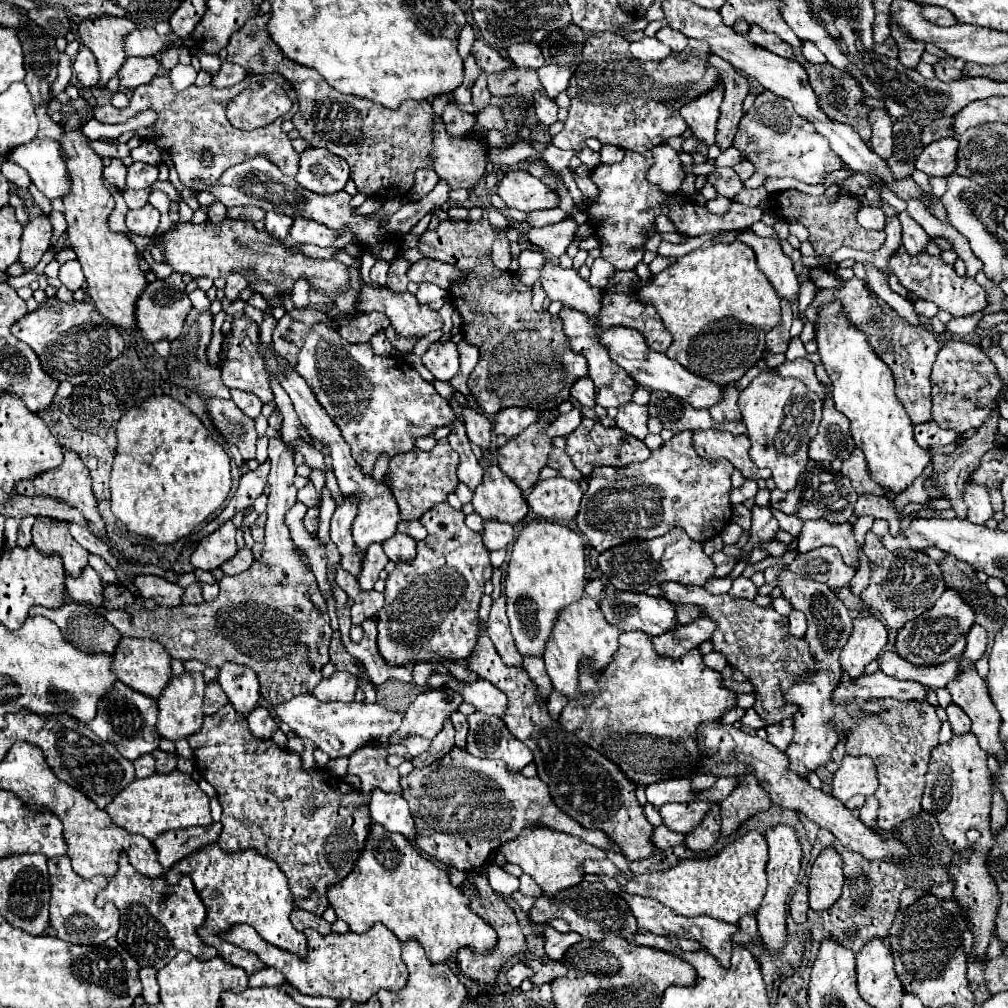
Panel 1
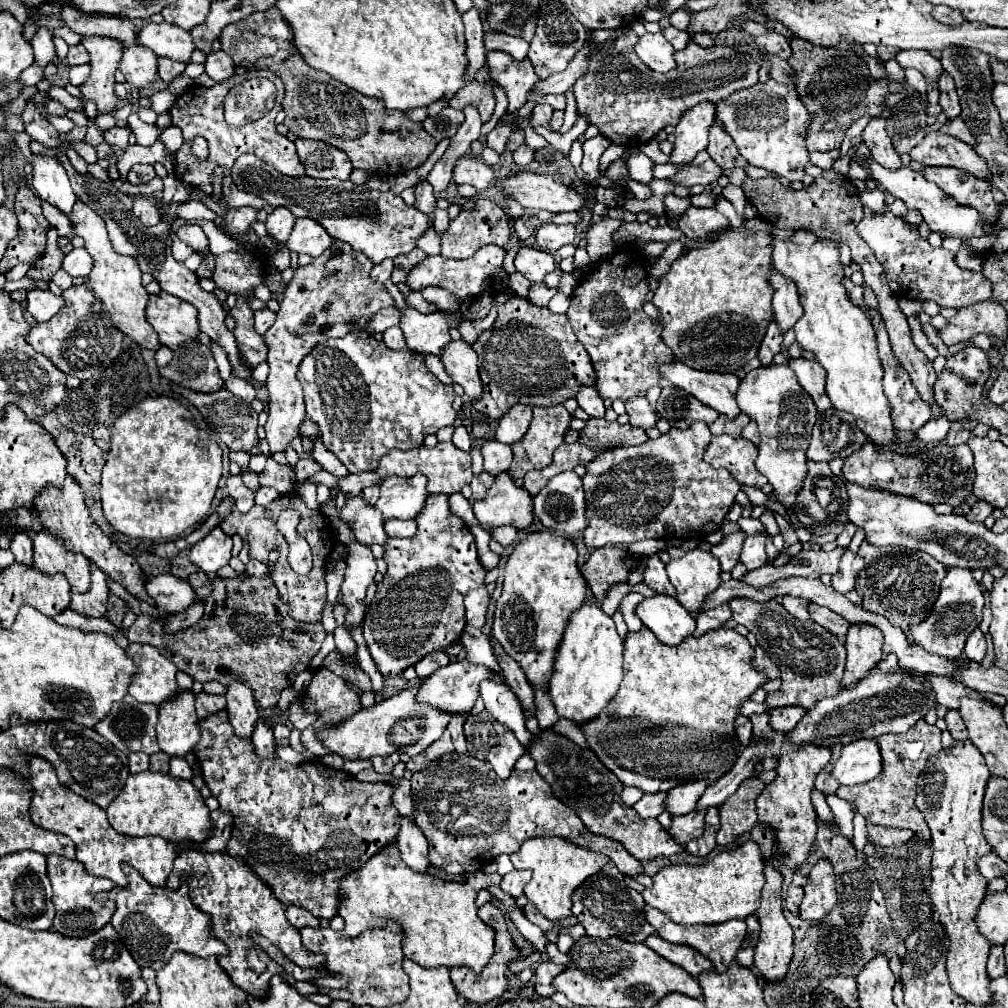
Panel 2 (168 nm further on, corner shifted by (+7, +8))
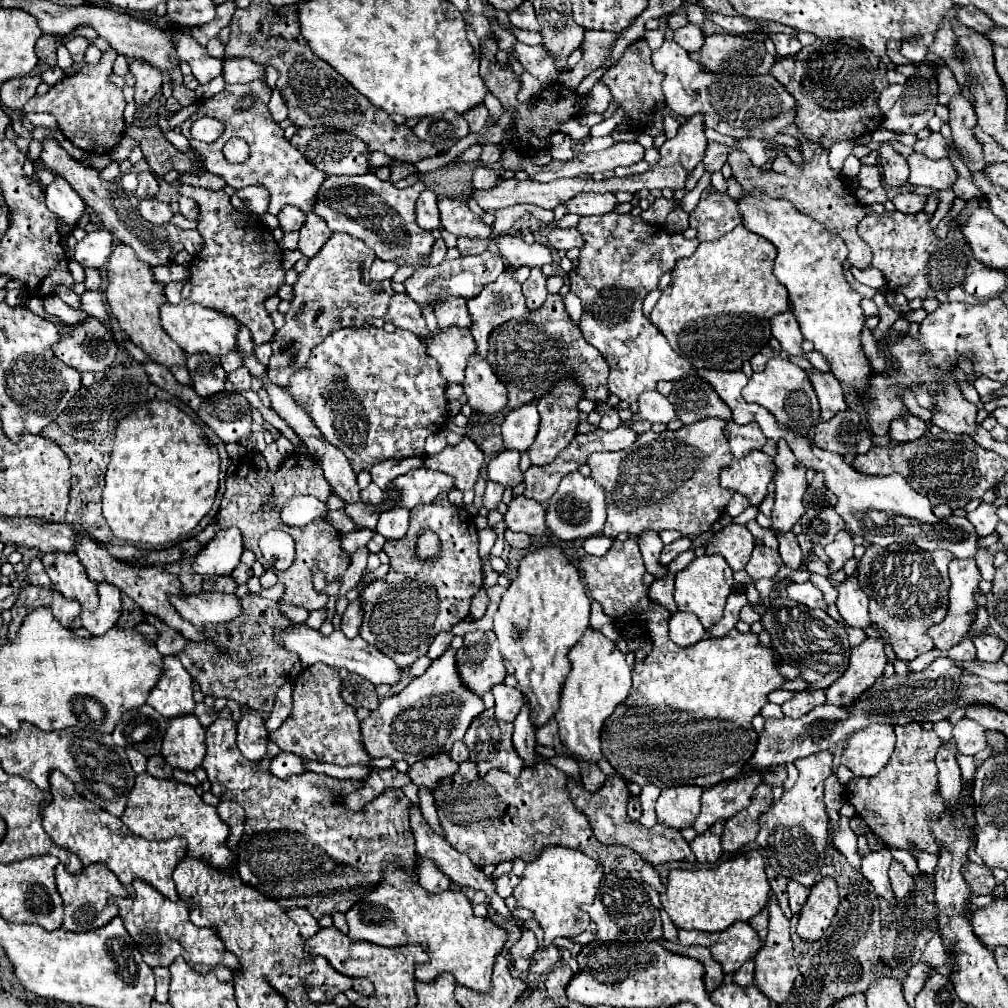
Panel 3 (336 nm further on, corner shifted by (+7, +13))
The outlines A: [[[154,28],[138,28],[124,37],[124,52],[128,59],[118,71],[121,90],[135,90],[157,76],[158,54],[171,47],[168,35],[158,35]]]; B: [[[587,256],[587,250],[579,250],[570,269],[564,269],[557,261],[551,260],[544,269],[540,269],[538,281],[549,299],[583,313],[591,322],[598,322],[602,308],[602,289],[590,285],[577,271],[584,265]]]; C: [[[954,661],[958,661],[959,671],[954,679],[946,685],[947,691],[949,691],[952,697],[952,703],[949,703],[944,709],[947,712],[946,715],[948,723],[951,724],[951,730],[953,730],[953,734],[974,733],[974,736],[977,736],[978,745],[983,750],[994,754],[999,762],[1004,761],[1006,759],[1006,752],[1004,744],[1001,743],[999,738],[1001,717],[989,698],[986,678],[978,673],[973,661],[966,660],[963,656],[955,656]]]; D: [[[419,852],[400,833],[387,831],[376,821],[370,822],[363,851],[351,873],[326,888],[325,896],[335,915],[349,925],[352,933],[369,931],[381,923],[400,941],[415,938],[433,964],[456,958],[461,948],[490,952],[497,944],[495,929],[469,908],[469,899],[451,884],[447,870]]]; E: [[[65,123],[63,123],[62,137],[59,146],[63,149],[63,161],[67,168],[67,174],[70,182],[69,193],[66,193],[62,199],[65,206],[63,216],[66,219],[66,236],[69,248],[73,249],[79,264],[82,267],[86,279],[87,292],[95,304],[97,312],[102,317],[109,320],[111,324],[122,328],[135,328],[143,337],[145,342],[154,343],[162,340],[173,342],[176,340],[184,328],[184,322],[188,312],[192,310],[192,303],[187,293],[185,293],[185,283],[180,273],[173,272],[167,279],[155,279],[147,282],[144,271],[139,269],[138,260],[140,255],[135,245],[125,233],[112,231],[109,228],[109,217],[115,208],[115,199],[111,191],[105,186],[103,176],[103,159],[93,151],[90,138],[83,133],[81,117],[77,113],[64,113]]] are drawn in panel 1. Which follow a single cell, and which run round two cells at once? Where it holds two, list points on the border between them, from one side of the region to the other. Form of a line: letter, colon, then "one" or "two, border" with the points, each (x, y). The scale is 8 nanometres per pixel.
A: two, border (127, 57), (147, 55), (154, 55), (156, 57)
B: one
C: two, border (952, 702), (968, 716), (971, 723), (970, 731)
D: one
E: two, border (147, 283), (142, 288), (134, 304), (133, 316), (135, 327)

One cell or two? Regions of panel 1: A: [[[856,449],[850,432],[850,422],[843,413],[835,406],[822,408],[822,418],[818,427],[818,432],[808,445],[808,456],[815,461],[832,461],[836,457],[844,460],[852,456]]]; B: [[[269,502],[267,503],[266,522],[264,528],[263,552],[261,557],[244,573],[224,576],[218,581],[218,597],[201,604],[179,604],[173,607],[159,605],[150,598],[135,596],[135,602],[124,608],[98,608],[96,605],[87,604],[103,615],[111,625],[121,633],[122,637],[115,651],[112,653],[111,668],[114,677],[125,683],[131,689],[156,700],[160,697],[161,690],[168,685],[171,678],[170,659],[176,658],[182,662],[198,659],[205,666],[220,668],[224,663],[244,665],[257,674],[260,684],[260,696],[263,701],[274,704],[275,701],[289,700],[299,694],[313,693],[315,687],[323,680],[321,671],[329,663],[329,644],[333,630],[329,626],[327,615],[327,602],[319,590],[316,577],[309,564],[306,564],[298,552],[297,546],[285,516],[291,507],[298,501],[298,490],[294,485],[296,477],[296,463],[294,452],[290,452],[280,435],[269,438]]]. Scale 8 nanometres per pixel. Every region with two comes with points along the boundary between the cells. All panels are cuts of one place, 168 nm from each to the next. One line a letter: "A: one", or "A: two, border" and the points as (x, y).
A: one
B: two, border (122, 636), (152, 639), (159, 643), (171, 657)

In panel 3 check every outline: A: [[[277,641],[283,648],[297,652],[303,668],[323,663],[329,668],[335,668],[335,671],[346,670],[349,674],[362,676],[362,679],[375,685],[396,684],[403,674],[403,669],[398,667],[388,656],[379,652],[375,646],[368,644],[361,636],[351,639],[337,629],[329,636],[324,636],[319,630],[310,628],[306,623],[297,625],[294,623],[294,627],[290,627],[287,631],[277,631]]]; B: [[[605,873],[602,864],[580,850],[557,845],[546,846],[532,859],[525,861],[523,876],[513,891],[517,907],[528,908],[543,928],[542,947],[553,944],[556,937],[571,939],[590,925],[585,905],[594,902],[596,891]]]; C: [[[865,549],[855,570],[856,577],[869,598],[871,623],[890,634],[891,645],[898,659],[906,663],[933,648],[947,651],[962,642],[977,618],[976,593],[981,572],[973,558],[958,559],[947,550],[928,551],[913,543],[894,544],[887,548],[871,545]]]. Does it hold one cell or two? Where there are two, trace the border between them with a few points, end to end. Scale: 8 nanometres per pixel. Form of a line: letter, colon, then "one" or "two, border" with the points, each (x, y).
A: one
B: one
C: two, border (953, 557), (947, 564), (950, 584), (945, 615), (926, 629), (926, 634), (934, 647)

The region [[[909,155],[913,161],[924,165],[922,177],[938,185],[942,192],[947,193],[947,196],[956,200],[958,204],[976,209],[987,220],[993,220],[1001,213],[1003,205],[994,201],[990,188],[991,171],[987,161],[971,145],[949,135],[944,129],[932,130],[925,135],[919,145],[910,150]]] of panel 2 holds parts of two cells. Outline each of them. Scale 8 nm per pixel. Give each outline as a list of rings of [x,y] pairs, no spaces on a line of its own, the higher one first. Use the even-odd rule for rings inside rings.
[[[944,129],[929,131],[920,144],[910,150],[909,155],[924,167],[955,167],[991,182],[991,171],[986,159],[971,145],[949,135]]]
[[[926,166],[921,174],[958,204],[976,209],[987,220],[993,220],[1001,213],[1003,205],[994,201],[989,181],[955,167]]]

